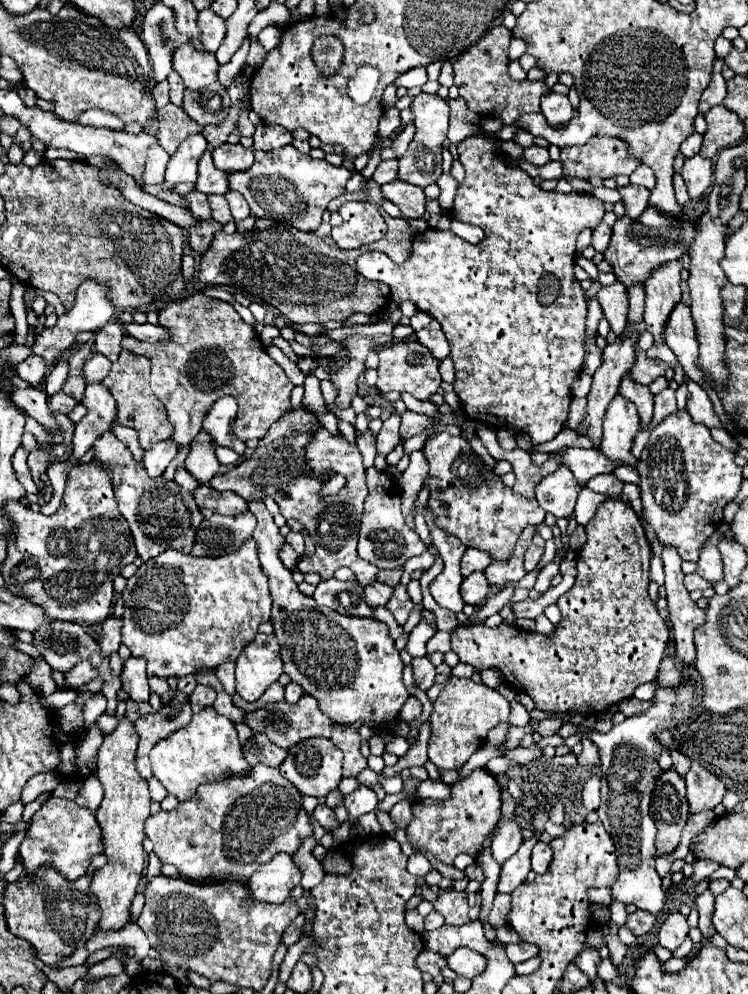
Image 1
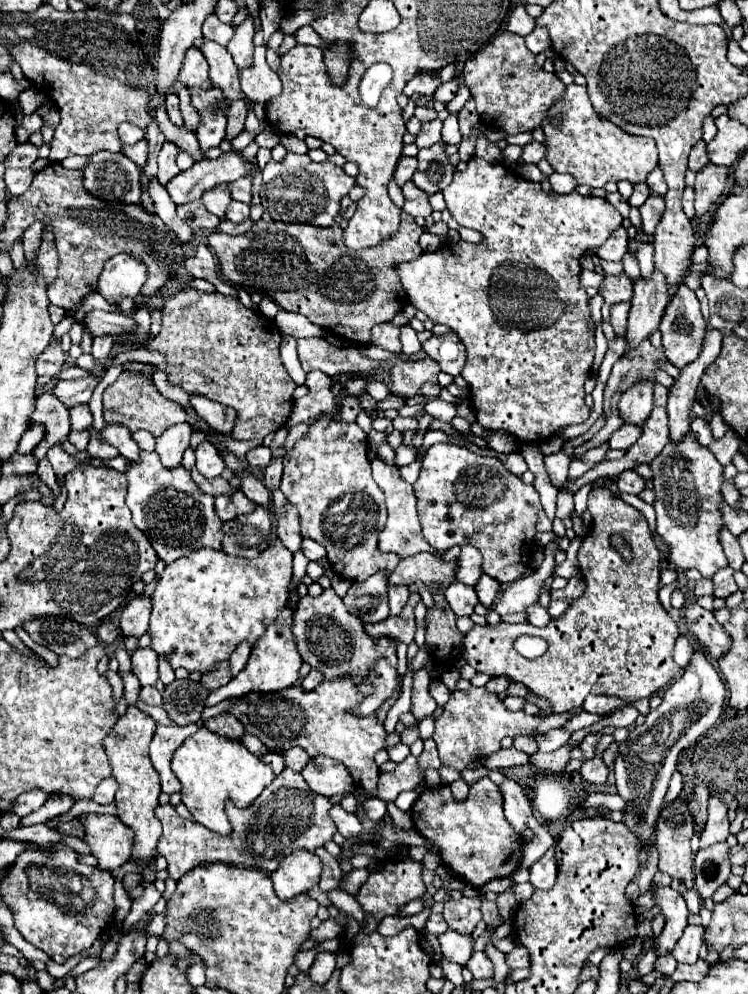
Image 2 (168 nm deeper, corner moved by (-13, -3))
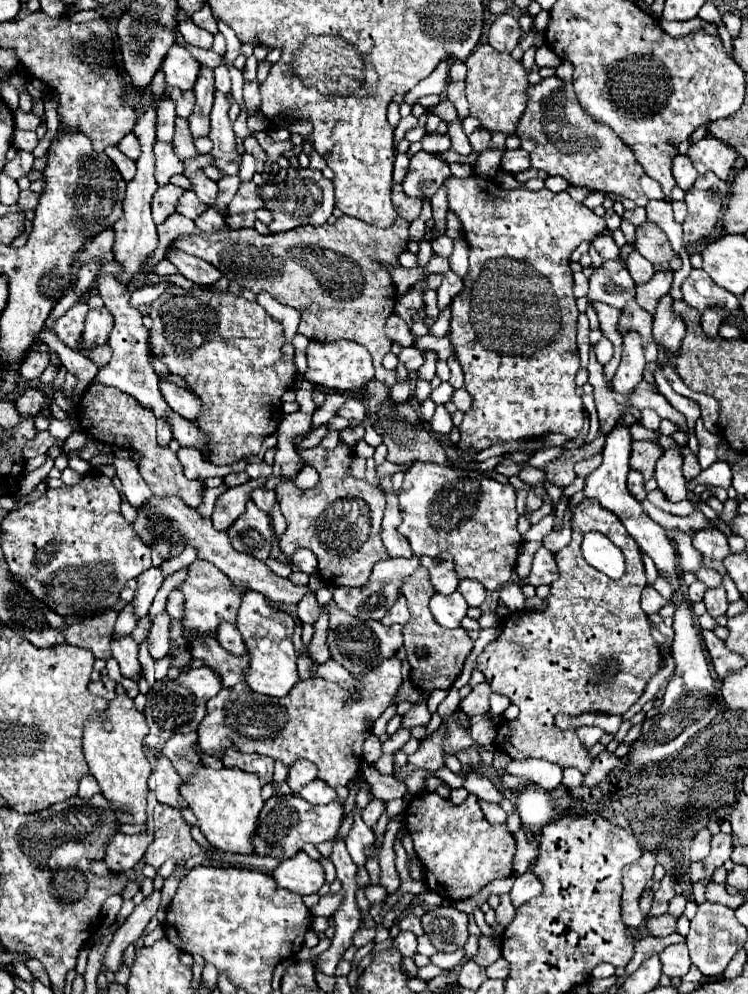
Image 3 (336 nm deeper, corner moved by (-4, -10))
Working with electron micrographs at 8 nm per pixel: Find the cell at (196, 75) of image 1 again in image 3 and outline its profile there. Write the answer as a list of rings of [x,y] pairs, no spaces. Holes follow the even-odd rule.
[[[174,44],[162,64],[168,86],[176,86],[180,90],[192,90],[198,80],[200,64],[190,56],[190,52],[178,44]]]

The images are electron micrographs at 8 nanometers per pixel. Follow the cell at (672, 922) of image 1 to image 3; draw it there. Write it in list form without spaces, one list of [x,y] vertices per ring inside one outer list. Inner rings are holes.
[[[686,944],[668,946],[660,954],[660,960],[662,960],[662,972],[670,978],[684,976],[690,970],[690,964],[692,964],[690,956],[688,956],[688,950],[686,950]]]

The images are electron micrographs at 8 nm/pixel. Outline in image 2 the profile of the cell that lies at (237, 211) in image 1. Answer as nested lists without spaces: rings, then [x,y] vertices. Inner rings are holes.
[[[233,201],[225,211],[225,219],[233,221],[233,223],[241,223],[245,217],[249,217],[249,207],[239,201]]]

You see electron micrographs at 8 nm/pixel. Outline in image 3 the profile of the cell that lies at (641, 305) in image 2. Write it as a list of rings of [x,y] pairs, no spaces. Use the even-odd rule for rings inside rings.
[[[632,250],[632,254],[626,260],[626,268],[636,284],[644,284],[654,276],[654,266],[638,250]]]

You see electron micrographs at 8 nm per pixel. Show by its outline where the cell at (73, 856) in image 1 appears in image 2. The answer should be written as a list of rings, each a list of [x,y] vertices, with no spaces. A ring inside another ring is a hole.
[[[81,815],[85,839],[99,861],[99,869],[115,871],[131,859],[133,831],[111,815]]]

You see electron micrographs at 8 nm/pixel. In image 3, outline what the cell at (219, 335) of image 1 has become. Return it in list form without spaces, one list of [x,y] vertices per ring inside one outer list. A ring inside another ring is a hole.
[[[170,288],[166,290],[158,300],[152,302],[150,306],[150,318],[154,320],[152,328],[150,328],[150,348],[152,348],[152,354],[162,358],[162,362],[166,362],[166,368],[172,372],[172,374],[178,374],[186,380],[188,388],[192,392],[196,392],[202,400],[202,414],[198,416],[196,424],[210,436],[210,442],[212,442],[212,450],[214,450],[214,458],[210,460],[212,464],[234,464],[246,456],[252,456],[252,454],[260,454],[260,448],[262,448],[262,440],[270,434],[276,432],[280,420],[282,420],[282,394],[286,390],[292,388],[292,382],[294,382],[294,374],[296,374],[296,368],[292,364],[286,364],[282,362],[280,358],[280,348],[284,344],[284,332],[282,332],[282,326],[272,320],[266,310],[262,306],[258,306],[256,302],[248,302],[246,298],[240,298],[240,296],[234,296],[232,292],[210,292],[210,290],[184,290],[184,288]]]

